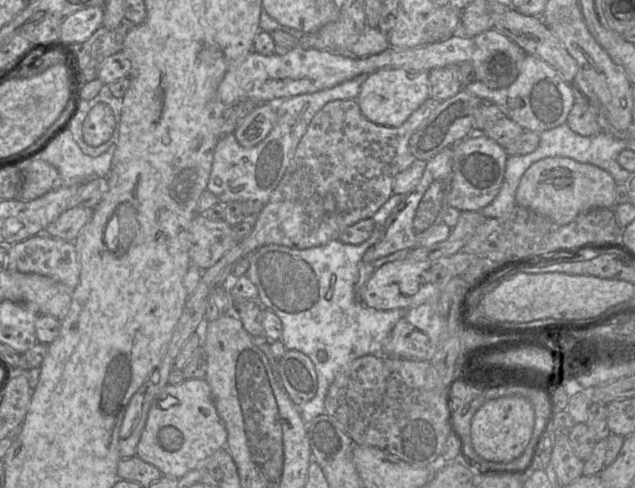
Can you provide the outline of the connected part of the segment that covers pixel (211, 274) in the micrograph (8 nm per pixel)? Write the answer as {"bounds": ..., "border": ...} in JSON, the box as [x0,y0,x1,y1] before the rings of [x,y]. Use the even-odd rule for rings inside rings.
{"bounds":[119,98,441,459],"border":[[[429,98],[400,127],[381,126],[369,121],[362,114],[357,99],[328,102],[315,114],[302,136],[285,174],[271,193],[268,202],[254,218],[252,231],[230,249],[214,266],[202,272],[196,290],[189,295],[186,301],[167,352],[159,367],[131,398],[120,430],[119,450],[121,459],[136,455],[137,445],[146,425],[150,407],[154,399],[168,384],[175,358],[188,339],[194,333],[196,334],[196,330],[201,328],[202,325],[206,326],[205,312],[208,295],[214,288],[223,286],[228,275],[232,273],[233,266],[242,257],[250,255],[253,251],[265,245],[275,244],[294,249],[307,249],[324,245],[332,240],[339,240],[340,235],[347,227],[360,220],[372,218],[393,194],[393,182],[396,175],[406,170],[416,161],[409,150],[409,140],[440,103],[441,101]],[[327,194],[332,194],[336,200],[336,207],[332,212],[328,212],[324,208],[324,198]]]}

